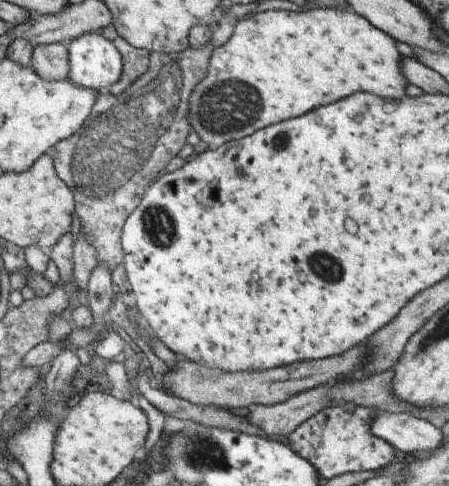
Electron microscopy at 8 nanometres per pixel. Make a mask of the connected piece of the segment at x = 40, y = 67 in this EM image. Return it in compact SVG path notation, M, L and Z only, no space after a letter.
M66 43L35 46L30 68L33 68L42 80L58 82L59 80L66 80L66 77L68 77L68 60Z

